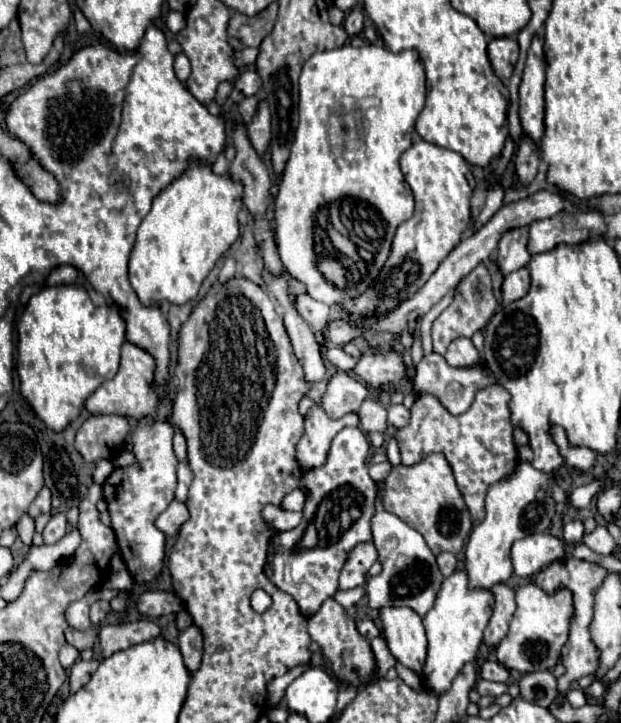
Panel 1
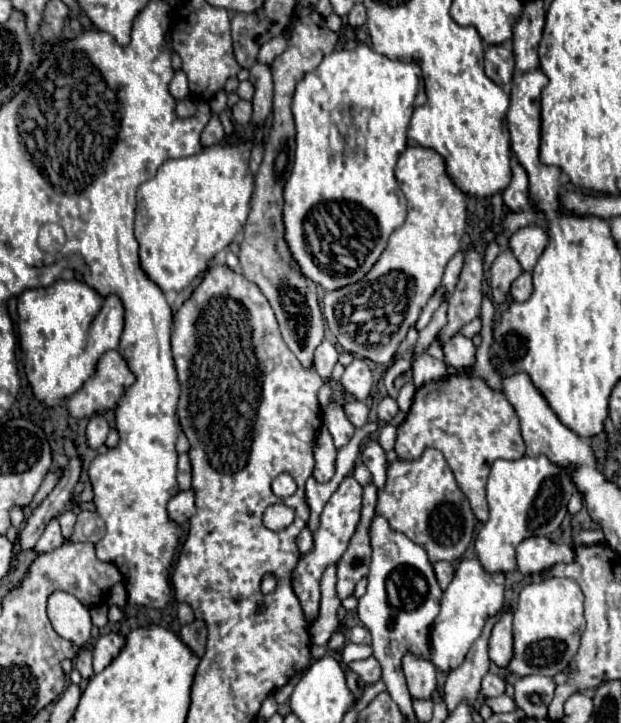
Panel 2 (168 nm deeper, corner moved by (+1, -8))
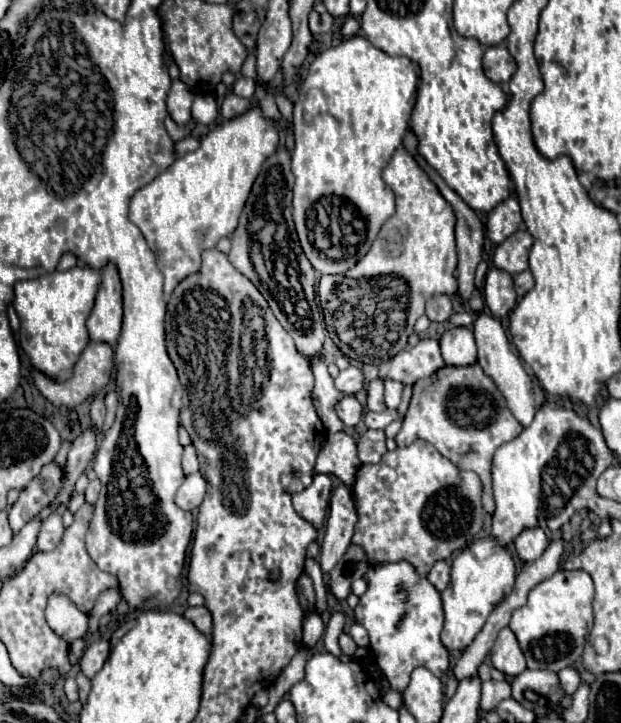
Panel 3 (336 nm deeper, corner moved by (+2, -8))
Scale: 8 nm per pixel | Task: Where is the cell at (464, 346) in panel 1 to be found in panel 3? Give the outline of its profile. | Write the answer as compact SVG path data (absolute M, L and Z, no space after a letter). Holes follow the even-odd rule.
M451 328L443 332L439 344L447 366L469 366L477 362L477 346L469 328Z

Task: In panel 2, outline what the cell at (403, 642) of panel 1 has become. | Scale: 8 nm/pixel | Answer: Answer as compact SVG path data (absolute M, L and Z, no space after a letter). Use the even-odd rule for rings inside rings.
M404 654L402 670L412 698L428 698L436 690L436 668L416 654Z

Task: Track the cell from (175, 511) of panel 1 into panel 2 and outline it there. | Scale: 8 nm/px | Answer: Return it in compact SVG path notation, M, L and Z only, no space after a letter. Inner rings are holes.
M186 490L186 492L178 492L170 502L168 502L168 516L172 522L178 522L178 524L186 524L192 514L196 512L196 506L194 506L194 492L192 490Z

